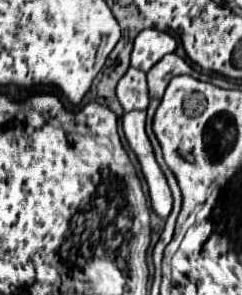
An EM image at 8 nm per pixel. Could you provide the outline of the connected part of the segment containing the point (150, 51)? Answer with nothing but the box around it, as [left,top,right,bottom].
[132,28,176,72]

